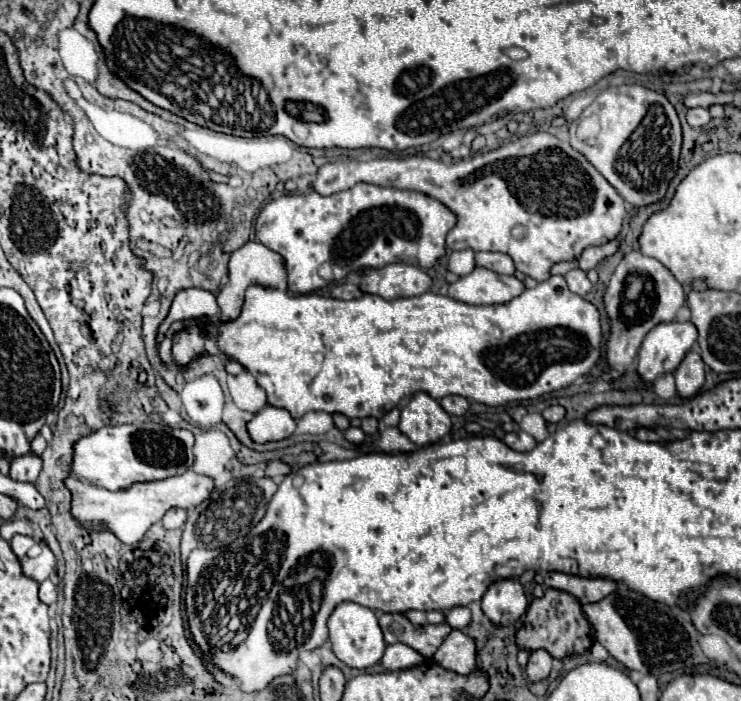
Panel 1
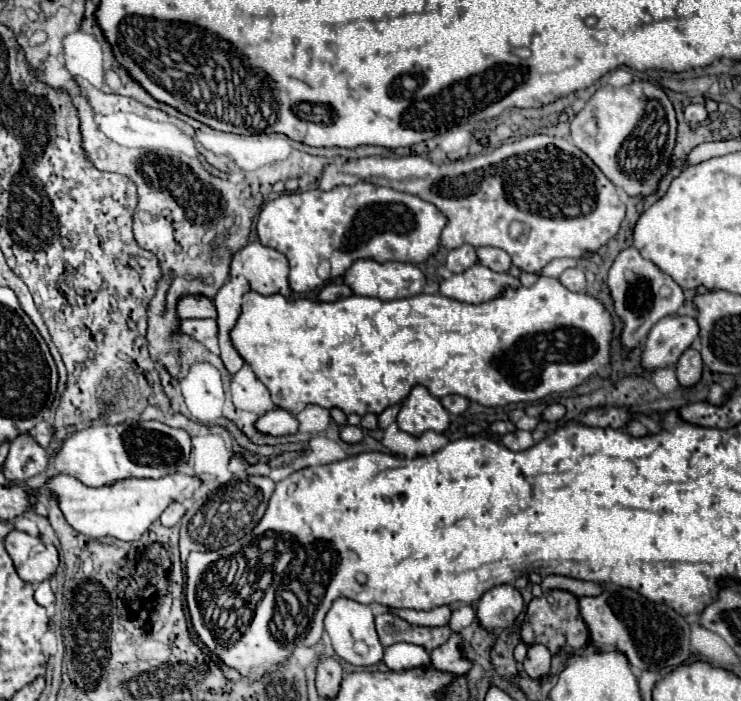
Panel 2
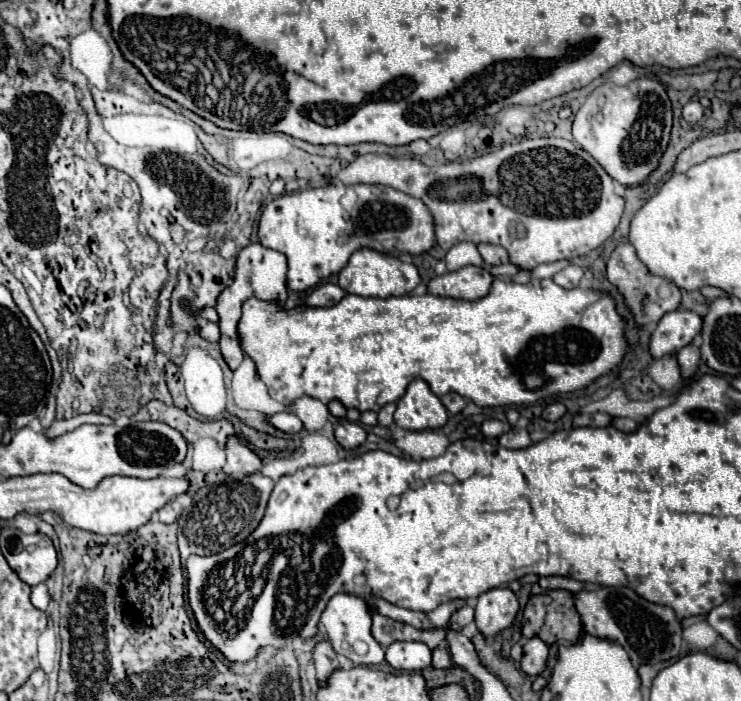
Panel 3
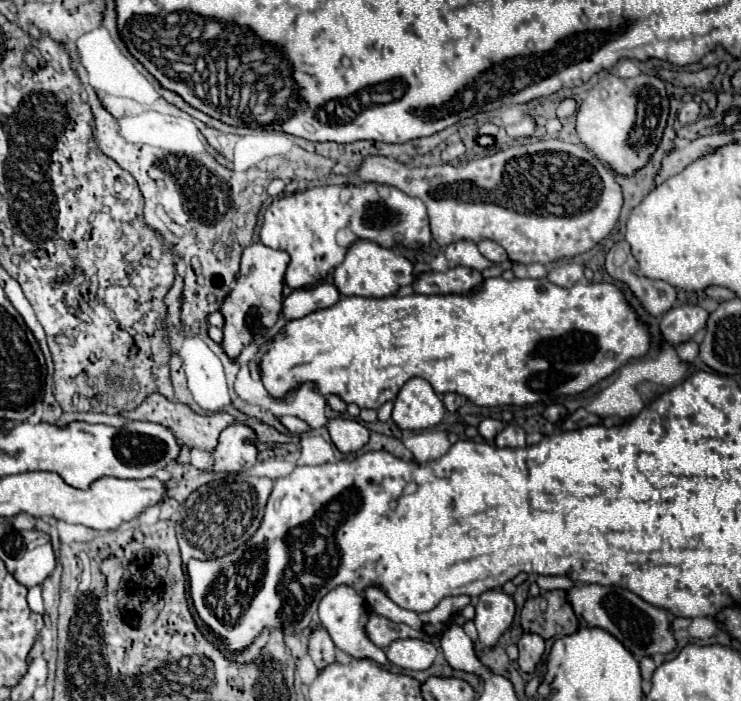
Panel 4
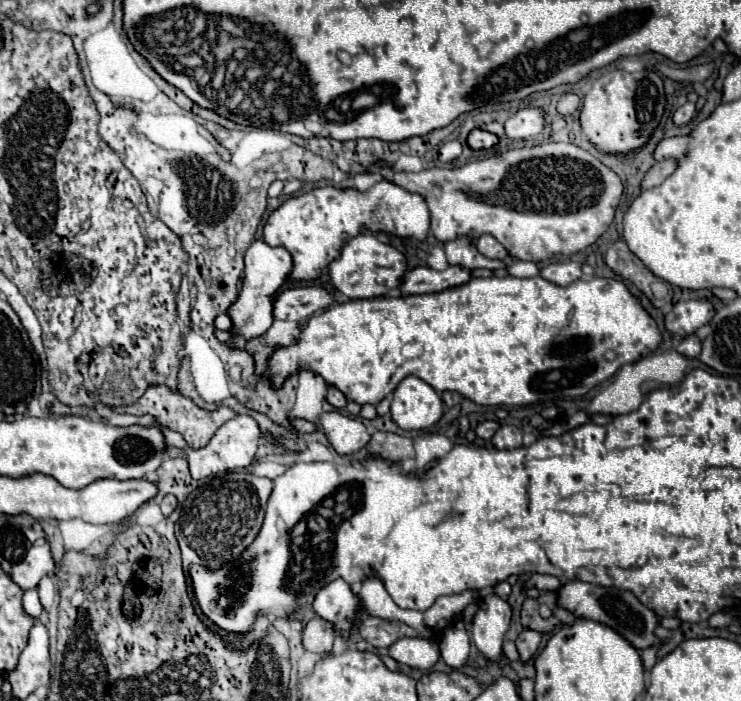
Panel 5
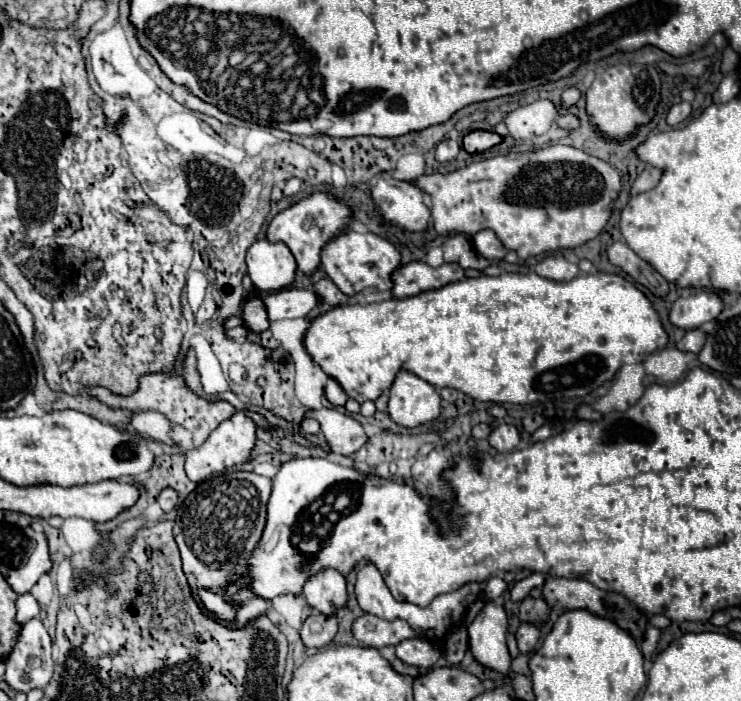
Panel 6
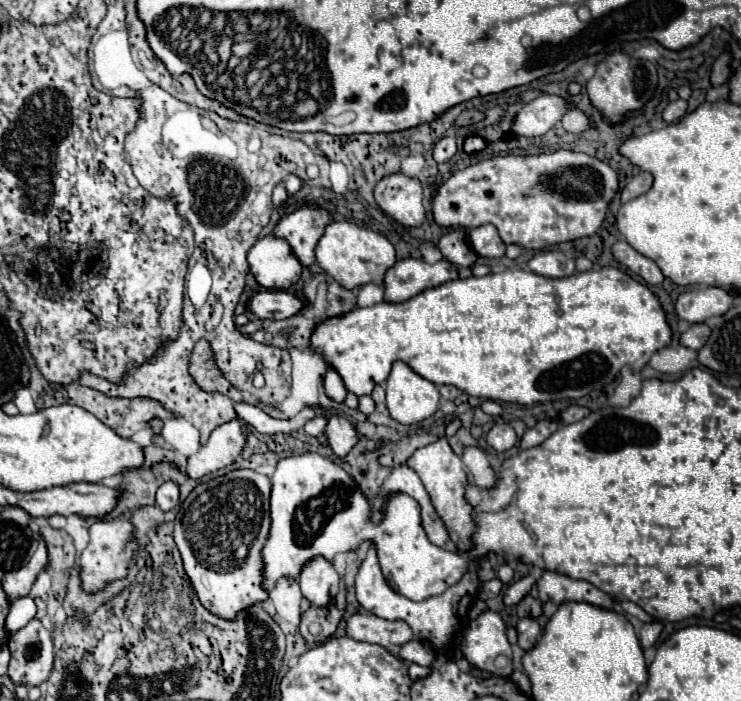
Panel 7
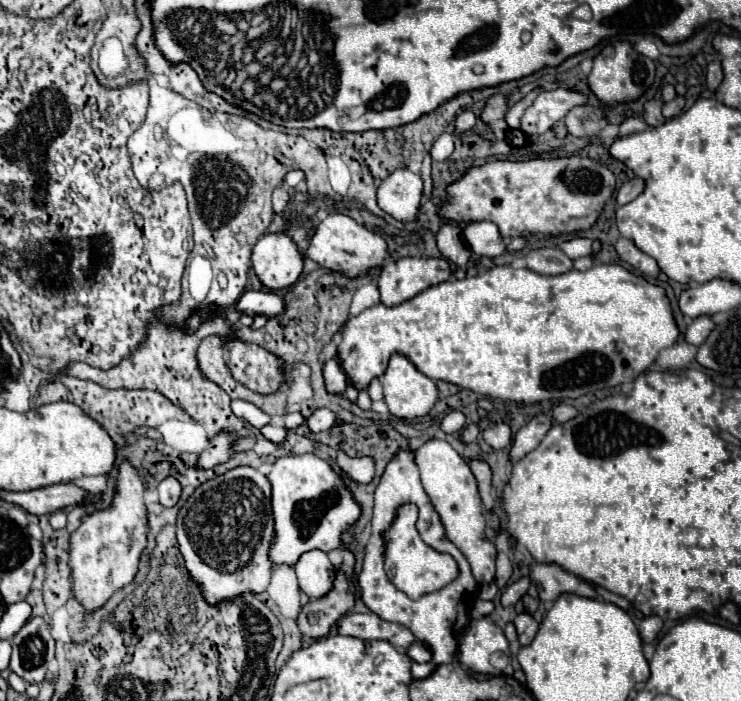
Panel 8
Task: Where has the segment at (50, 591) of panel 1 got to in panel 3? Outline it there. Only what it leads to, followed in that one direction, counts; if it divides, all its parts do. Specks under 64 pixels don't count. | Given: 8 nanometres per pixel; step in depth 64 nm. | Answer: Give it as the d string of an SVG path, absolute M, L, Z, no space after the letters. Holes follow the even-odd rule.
M38 584L38 586L34 586L32 588L32 604L36 606L36 608L40 608L40 610L46 610L48 608L48 604L50 604L50 594L48 594L48 588L46 588L46 584Z

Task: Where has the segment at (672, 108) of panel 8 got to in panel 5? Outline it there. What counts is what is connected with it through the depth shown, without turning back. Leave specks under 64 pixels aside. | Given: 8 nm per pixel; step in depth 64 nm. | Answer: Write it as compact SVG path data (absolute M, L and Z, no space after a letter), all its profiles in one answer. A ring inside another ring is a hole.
M686 102L684 106L680 106L676 112L674 112L674 124L676 126L684 126L688 124L696 114L696 104L694 102Z

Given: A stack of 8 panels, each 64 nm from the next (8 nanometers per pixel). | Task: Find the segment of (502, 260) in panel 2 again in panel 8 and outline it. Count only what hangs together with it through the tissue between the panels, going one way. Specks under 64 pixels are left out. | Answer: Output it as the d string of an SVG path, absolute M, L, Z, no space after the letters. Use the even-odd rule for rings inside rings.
M478 222L478 224L468 224L464 228L464 238L470 246L470 250L478 256L488 256L496 258L504 254L506 244L498 232L498 226L492 222Z

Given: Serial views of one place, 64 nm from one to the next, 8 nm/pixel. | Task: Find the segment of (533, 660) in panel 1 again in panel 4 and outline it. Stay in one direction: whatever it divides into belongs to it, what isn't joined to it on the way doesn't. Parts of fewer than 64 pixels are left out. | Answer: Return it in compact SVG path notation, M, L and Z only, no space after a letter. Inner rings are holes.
M524 634L522 640L518 642L518 650L520 650L520 658L518 658L520 670L532 674L546 652L546 644L538 634Z

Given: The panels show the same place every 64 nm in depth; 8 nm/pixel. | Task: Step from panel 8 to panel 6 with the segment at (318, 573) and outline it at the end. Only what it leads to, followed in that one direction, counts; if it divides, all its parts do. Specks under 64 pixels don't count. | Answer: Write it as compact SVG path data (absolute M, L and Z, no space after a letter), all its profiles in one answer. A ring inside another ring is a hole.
M324 570L304 584L304 598L314 610L332 616L348 604L346 578L338 570Z

